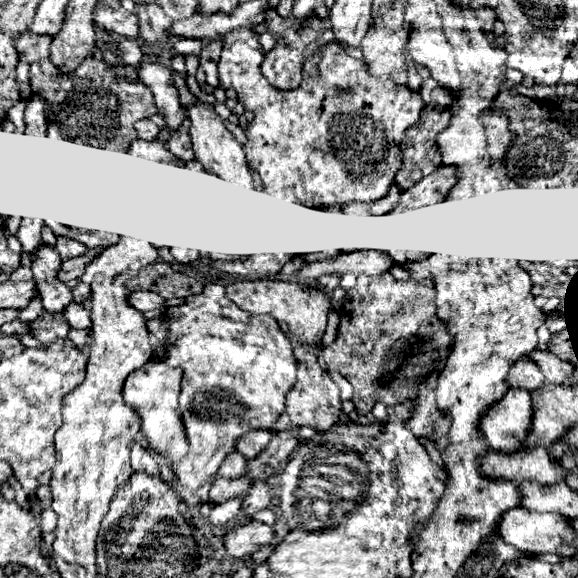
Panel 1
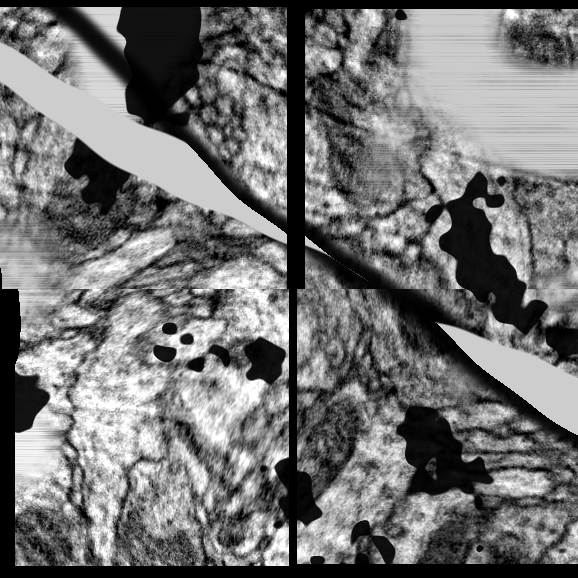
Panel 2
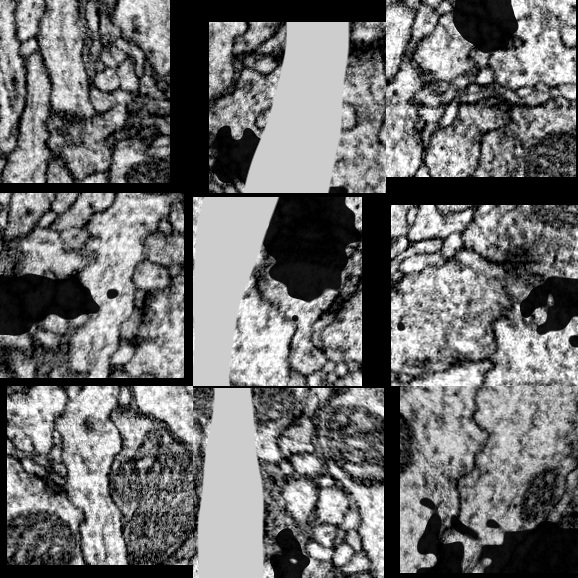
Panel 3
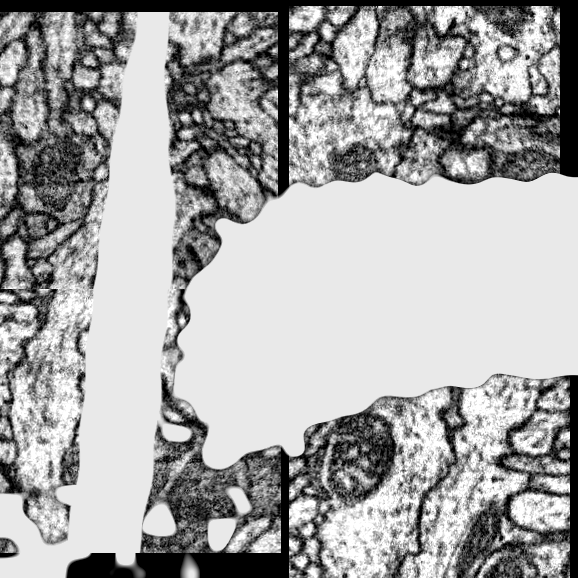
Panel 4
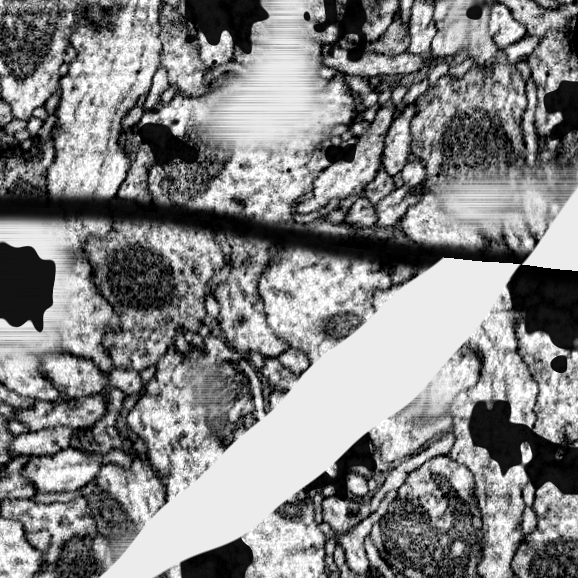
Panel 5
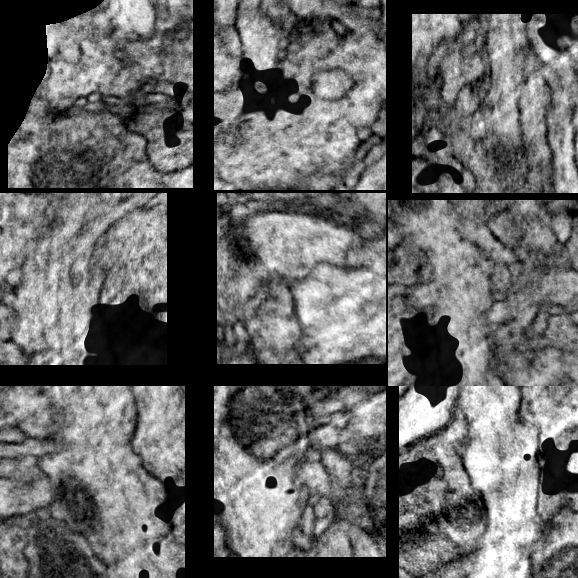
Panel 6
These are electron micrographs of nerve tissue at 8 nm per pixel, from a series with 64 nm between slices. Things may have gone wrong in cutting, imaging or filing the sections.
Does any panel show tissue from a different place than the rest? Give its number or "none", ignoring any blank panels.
none

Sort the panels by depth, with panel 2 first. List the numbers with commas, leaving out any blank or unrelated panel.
2, 5, 1, 4, 6, 3

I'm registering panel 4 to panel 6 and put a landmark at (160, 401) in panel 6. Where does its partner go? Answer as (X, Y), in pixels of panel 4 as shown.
(428, 411)

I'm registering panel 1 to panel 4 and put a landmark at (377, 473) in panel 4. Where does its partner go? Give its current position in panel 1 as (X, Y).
(355, 495)

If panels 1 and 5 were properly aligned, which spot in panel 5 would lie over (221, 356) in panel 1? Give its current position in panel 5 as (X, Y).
(329, 279)

